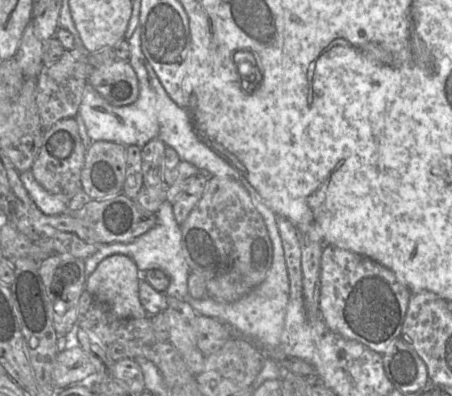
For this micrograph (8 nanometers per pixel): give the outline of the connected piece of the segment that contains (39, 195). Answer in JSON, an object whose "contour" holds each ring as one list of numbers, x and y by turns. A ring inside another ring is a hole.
{"contour":[[31,170,19,173,19,177,28,195,43,214,53,216,69,212,69,199,49,193,35,180]]}

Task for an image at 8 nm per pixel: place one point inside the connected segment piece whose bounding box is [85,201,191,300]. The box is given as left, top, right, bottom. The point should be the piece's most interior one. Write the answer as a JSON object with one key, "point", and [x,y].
{"point":[160,248]}

